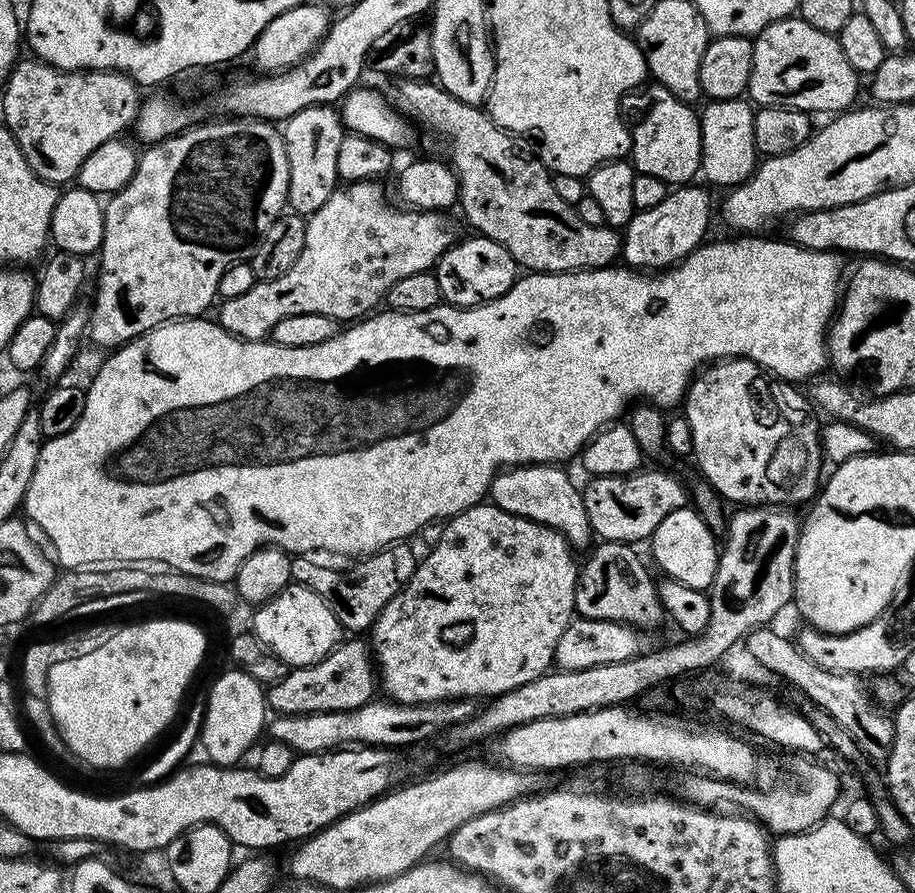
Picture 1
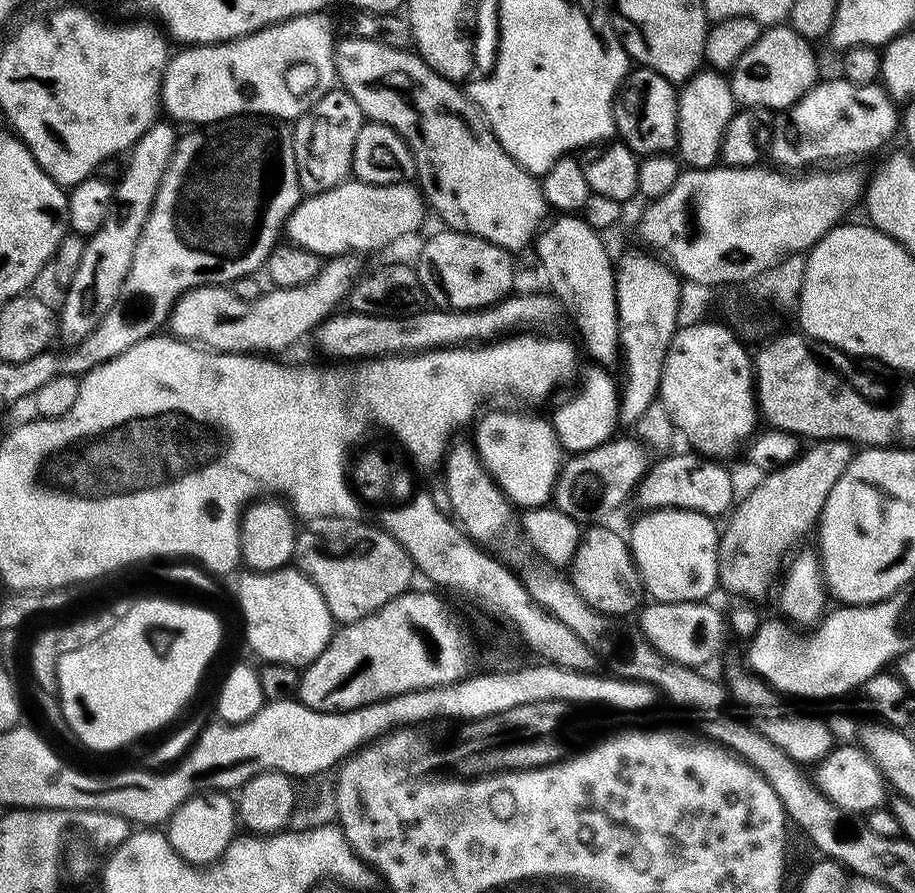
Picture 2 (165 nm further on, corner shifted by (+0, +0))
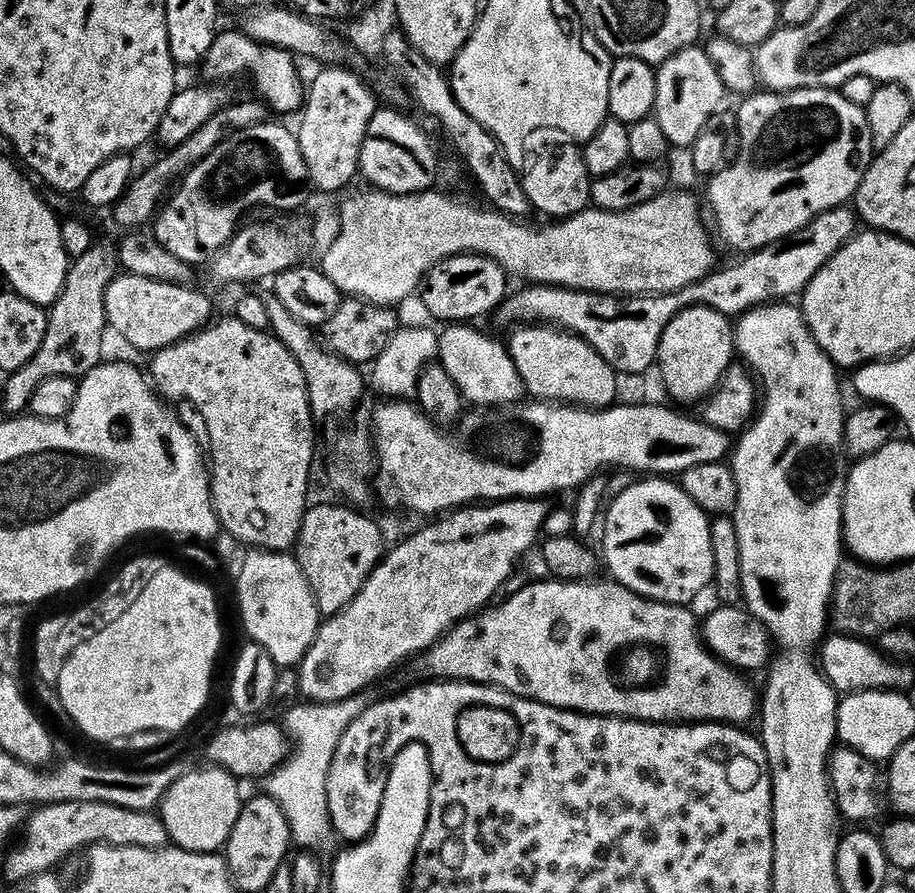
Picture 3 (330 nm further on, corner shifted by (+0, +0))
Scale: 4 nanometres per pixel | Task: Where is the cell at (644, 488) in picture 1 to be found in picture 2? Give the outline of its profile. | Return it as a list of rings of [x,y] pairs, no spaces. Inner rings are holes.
[[[695,451],[680,452],[677,456],[664,454],[659,457],[660,461],[653,463],[648,469],[648,473],[640,479],[636,485],[634,500],[641,504],[641,509],[655,510],[657,508],[681,508],[687,512],[697,512],[703,516],[720,518],[733,507],[737,499],[736,488],[732,485],[732,476],[723,468],[721,461],[716,458],[701,456]]]

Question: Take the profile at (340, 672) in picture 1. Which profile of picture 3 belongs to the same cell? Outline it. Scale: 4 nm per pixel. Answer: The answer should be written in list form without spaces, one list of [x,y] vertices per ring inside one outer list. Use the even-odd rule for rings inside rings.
[[[611,578],[547,579],[522,585],[501,604],[485,606],[448,629],[419,653],[425,677],[492,684],[515,696],[567,708],[570,712],[622,716],[646,720],[649,724],[727,722],[740,726],[745,723],[743,720],[757,715],[757,689],[756,692],[752,689],[751,682],[744,677],[747,675],[708,651],[698,616],[696,620],[691,607],[650,600]]]

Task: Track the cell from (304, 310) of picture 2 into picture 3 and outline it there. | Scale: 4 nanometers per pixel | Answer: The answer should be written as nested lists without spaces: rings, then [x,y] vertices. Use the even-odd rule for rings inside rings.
[[[125,271],[112,277],[108,283],[108,289],[104,292],[104,314],[106,324],[112,328],[132,348],[141,348],[145,354],[157,352],[165,348],[167,344],[173,344],[188,336],[191,332],[197,332],[213,319],[212,304],[204,292],[199,292],[196,286],[185,286],[176,283],[164,283],[160,280],[152,280],[150,277],[135,276],[134,273]]]

